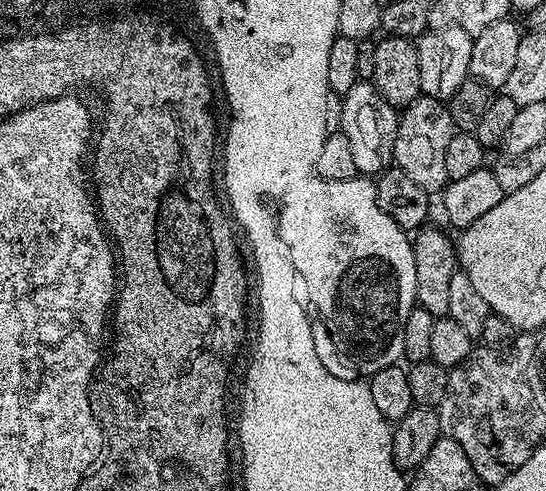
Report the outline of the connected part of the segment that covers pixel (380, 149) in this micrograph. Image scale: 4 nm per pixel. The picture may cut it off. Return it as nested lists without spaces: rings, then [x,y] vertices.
[[[358,80],[340,99],[340,129],[349,137],[358,171],[365,176],[377,176],[394,165],[395,136],[399,121],[398,107],[393,106],[369,80]]]

